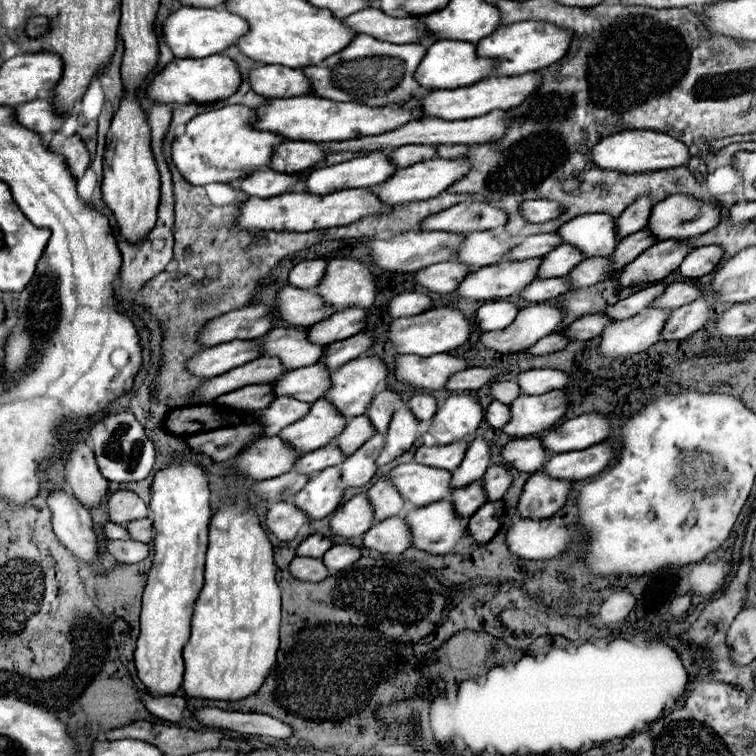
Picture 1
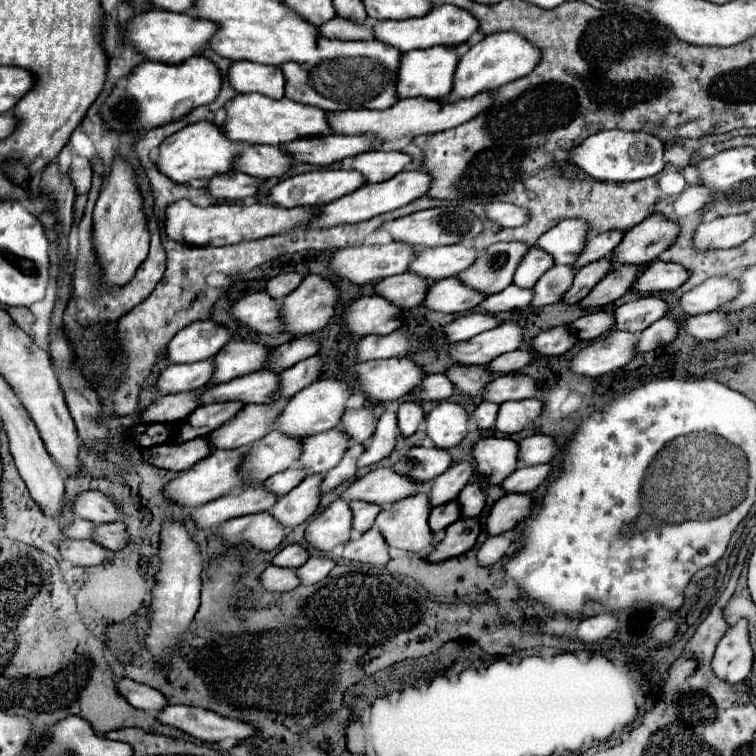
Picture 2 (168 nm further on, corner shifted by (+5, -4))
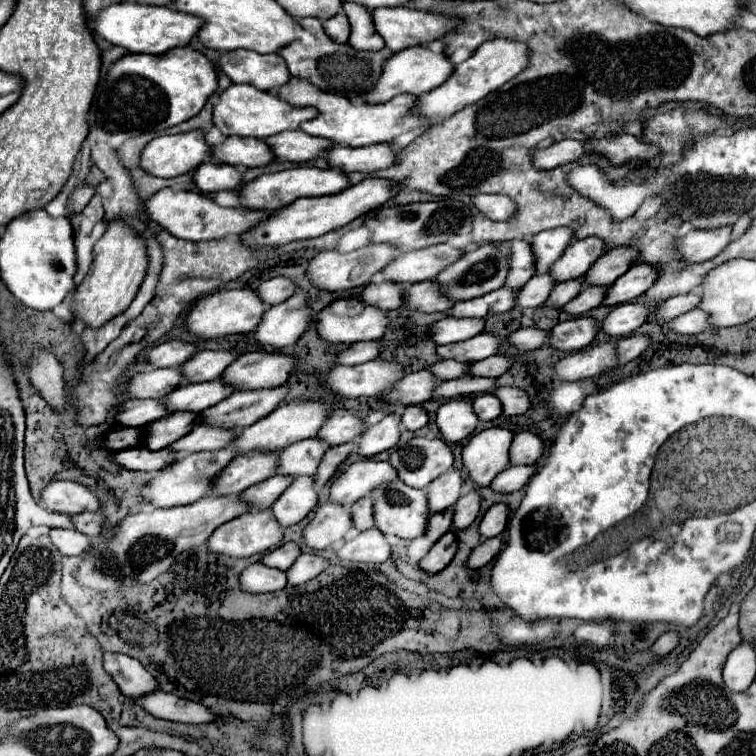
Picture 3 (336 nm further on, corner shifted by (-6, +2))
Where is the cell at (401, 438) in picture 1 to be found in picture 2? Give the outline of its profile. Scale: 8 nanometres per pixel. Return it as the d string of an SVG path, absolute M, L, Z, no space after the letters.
M386 410L378 418L378 426L376 426L376 432L374 432L370 444L366 442L366 452L358 460L358 468L366 468L366 466L372 466L372 464L388 458L392 454L398 438L400 438L400 428L398 428L398 420L396 420L396 412Z

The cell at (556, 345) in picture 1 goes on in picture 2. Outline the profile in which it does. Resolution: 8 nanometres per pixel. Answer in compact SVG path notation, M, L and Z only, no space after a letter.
M516 350L516 352L508 352L504 356L498 356L496 360L492 360L492 364L488 366L492 372L518 372L524 366L528 366L534 360L534 352L532 350Z

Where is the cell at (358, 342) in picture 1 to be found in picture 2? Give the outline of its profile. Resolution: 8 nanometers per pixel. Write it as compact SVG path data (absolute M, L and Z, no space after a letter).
M322 354L306 358L300 364L294 364L292 368L286 368L284 372L280 372L282 388L280 388L278 396L280 398L290 398L296 392L300 392L302 388L310 386L316 378L320 378L322 368L324 368L324 356Z

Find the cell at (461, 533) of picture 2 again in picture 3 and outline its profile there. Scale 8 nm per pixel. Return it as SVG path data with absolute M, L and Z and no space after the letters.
M447 532L445 536L441 536L435 546L421 558L419 562L419 568L427 574L437 574L441 572L449 562L451 558L455 556L455 534L453 532Z

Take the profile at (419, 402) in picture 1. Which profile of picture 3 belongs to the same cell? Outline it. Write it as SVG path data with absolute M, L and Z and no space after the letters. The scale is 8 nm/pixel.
M407 406L405 412L403 412L403 418L401 418L405 430L419 430L427 424L427 412L421 408L421 406Z

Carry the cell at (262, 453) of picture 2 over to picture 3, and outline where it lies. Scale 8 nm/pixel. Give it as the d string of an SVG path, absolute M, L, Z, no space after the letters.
M247 454L233 458L213 480L211 494L237 496L251 484L275 474L275 454Z

